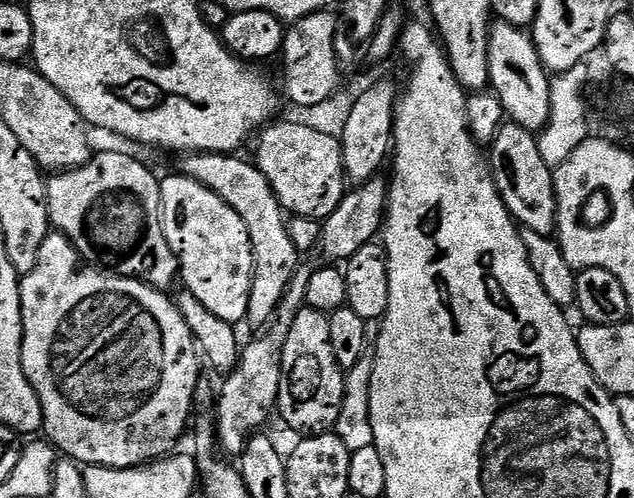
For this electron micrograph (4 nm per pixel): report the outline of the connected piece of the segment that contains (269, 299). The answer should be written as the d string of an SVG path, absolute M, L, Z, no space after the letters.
M190 153L180 167L181 174L189 179L204 184L216 197L220 197L236 213L240 213L240 221L248 225L248 237L254 250L254 276L248 301L247 324L258 329L269 328L278 314L280 301L284 301L288 285L292 285L292 277L300 266L300 252L290 236L290 225L287 212L283 211L268 177L253 162L237 159L237 154L207 155Z

